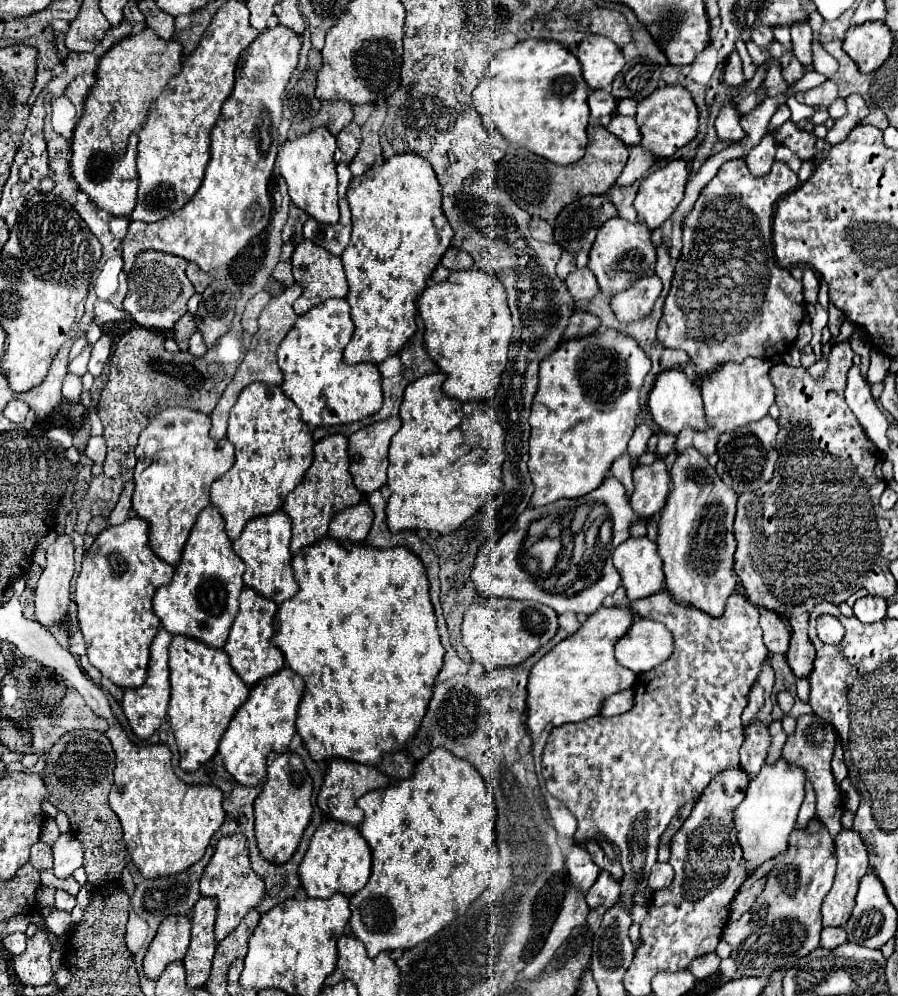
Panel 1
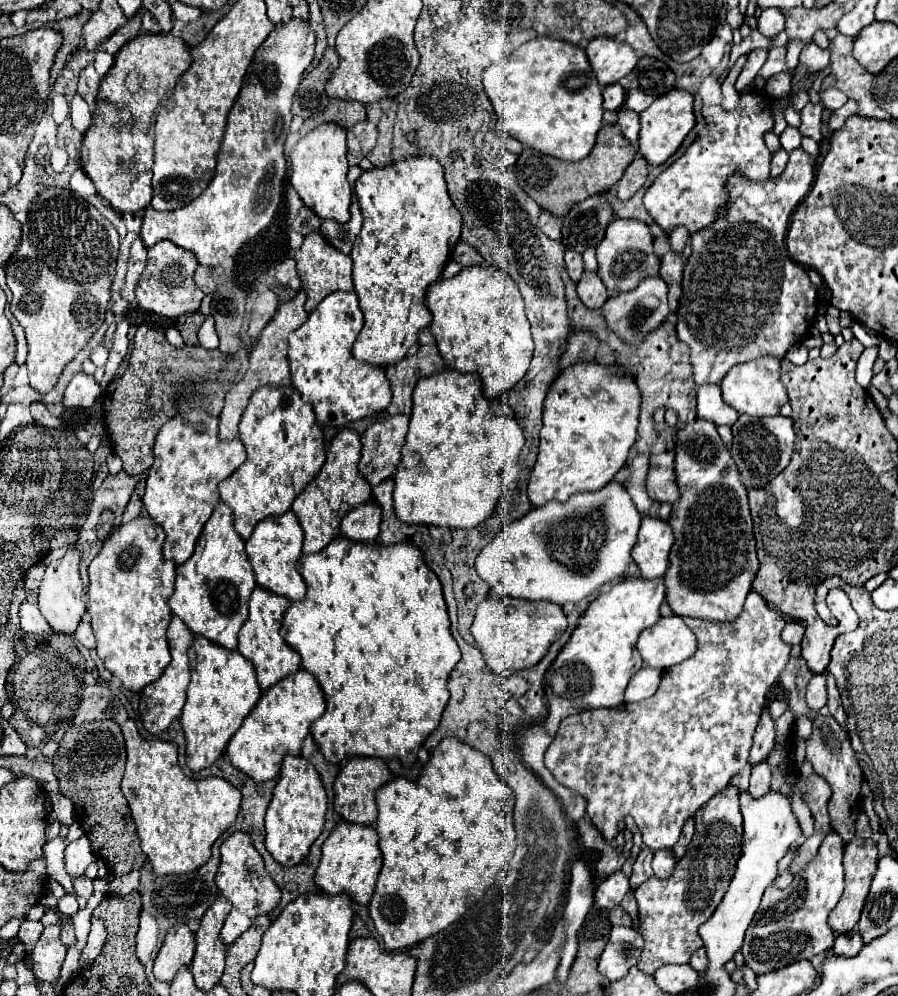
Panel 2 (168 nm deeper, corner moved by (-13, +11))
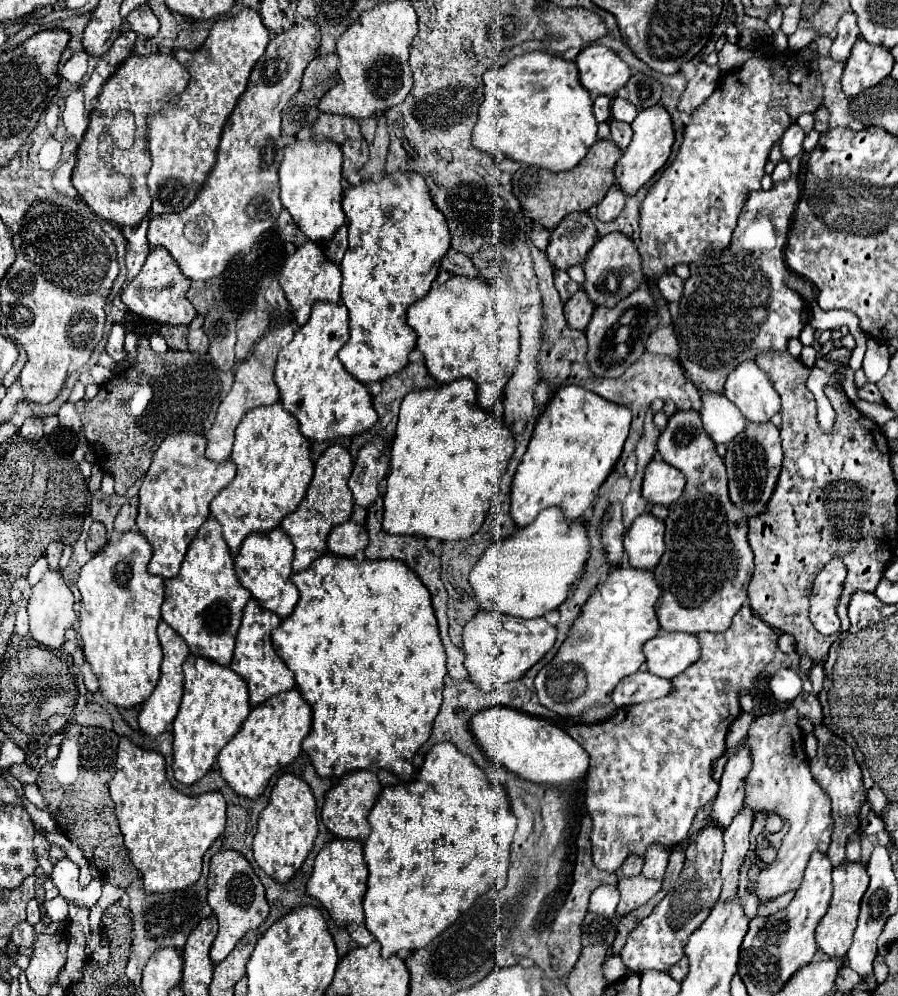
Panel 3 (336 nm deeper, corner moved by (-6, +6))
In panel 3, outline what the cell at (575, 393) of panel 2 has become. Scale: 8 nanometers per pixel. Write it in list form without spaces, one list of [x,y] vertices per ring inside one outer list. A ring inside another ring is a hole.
[[[560,387],[538,417],[528,451],[514,475],[512,519],[524,527],[546,507],[558,505],[568,519],[584,515],[598,497],[600,485],[614,469],[628,437],[632,413],[584,387]]]

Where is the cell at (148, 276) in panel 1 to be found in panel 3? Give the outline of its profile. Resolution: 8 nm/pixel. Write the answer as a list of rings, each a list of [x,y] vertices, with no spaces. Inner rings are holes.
[[[152,247],[142,271],[126,285],[122,291],[122,303],[138,316],[148,321],[168,323],[168,325],[190,325],[196,315],[194,305],[186,299],[190,279],[178,271],[178,263],[170,259],[170,253],[164,247]]]

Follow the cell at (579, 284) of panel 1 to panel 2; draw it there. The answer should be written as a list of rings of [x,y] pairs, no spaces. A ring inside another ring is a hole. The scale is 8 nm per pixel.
[[[583,272],[583,278],[577,284],[577,296],[587,308],[601,308],[609,298],[605,284],[601,282],[597,272]]]

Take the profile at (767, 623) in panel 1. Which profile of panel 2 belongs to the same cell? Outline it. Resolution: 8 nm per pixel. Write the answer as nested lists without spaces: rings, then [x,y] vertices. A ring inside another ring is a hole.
[[[787,622],[785,628],[783,628],[783,640],[787,644],[799,644],[801,638],[803,638],[803,632],[805,632],[803,624],[799,624],[799,622]]]

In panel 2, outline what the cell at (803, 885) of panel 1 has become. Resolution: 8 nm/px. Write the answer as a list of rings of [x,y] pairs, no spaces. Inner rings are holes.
[[[831,830],[819,848],[819,854],[809,862],[809,866],[803,870],[803,874],[797,874],[797,878],[793,878],[789,888],[779,890],[779,888],[773,888],[773,884],[771,884],[771,888],[765,890],[761,906],[745,934],[745,942],[743,942],[745,964],[757,976],[761,976],[761,974],[785,968],[793,962],[799,962],[803,958],[813,958],[815,954],[829,950],[833,946],[835,934],[833,934],[833,930],[829,930],[827,916],[837,906],[841,894],[843,894],[843,842],[841,842],[841,836],[837,836]]]

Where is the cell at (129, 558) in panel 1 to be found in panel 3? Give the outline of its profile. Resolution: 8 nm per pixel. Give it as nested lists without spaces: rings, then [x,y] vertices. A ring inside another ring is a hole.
[[[126,531],[118,541],[110,541],[80,571],[80,611],[78,633],[82,651],[98,677],[100,691],[116,707],[136,707],[154,691],[160,677],[163,652],[156,637],[160,605],[164,599],[164,579],[150,575],[146,565],[152,547],[140,531]]]

